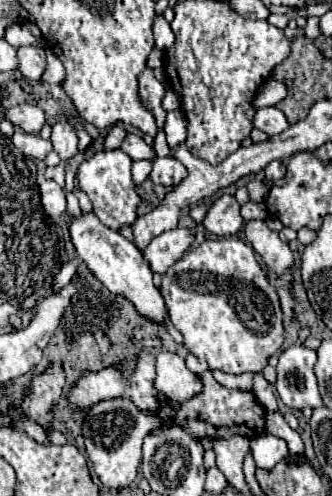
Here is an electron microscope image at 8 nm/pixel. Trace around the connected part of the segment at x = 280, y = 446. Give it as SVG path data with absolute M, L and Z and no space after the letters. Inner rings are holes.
M274 435L252 437L250 449L254 453L256 467L260 467L260 469L272 469L280 459L284 459L288 455L288 443ZM256 449L258 449L258 457L256 457Z

